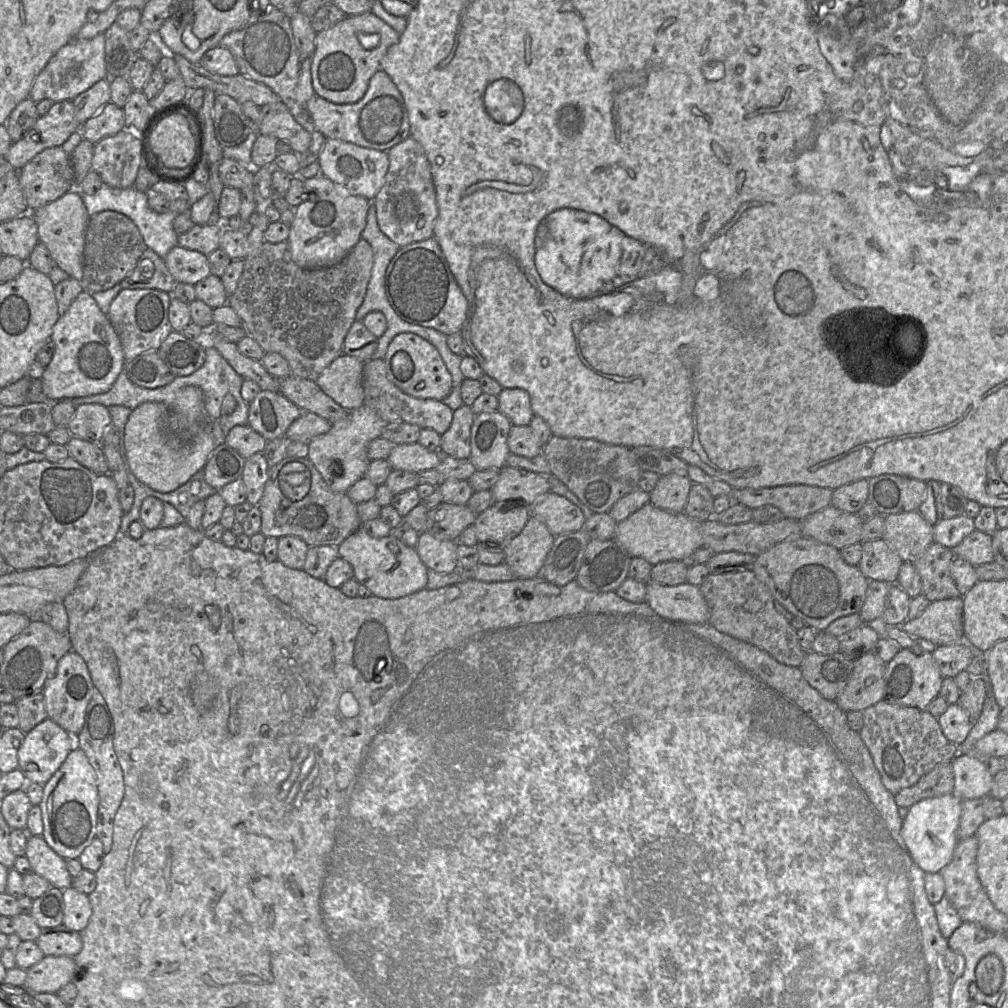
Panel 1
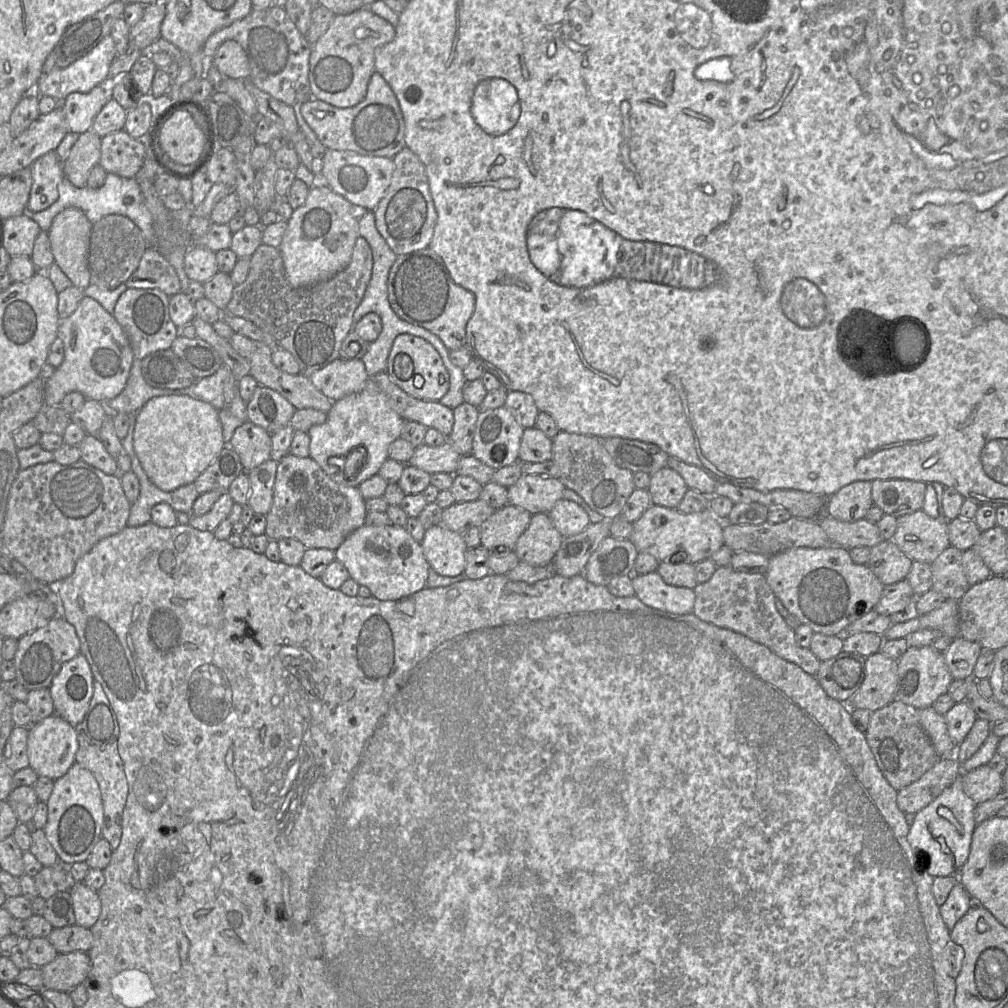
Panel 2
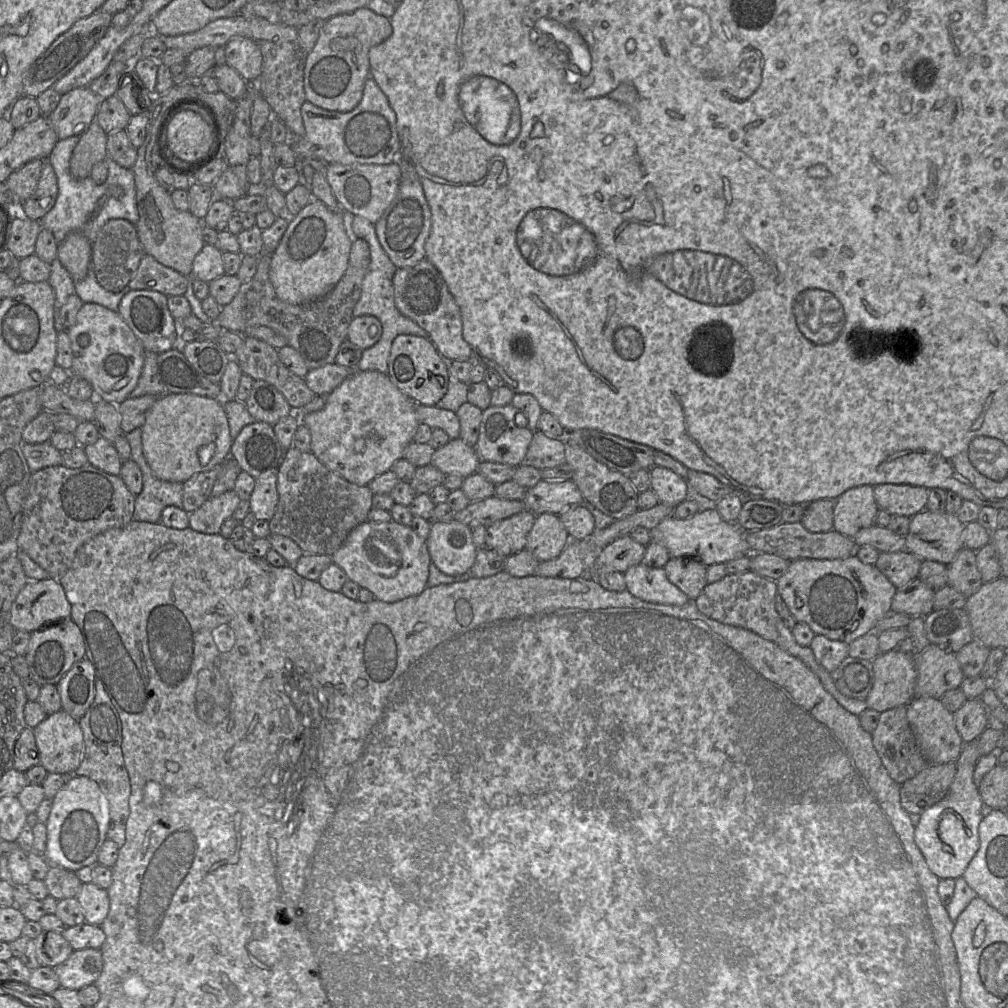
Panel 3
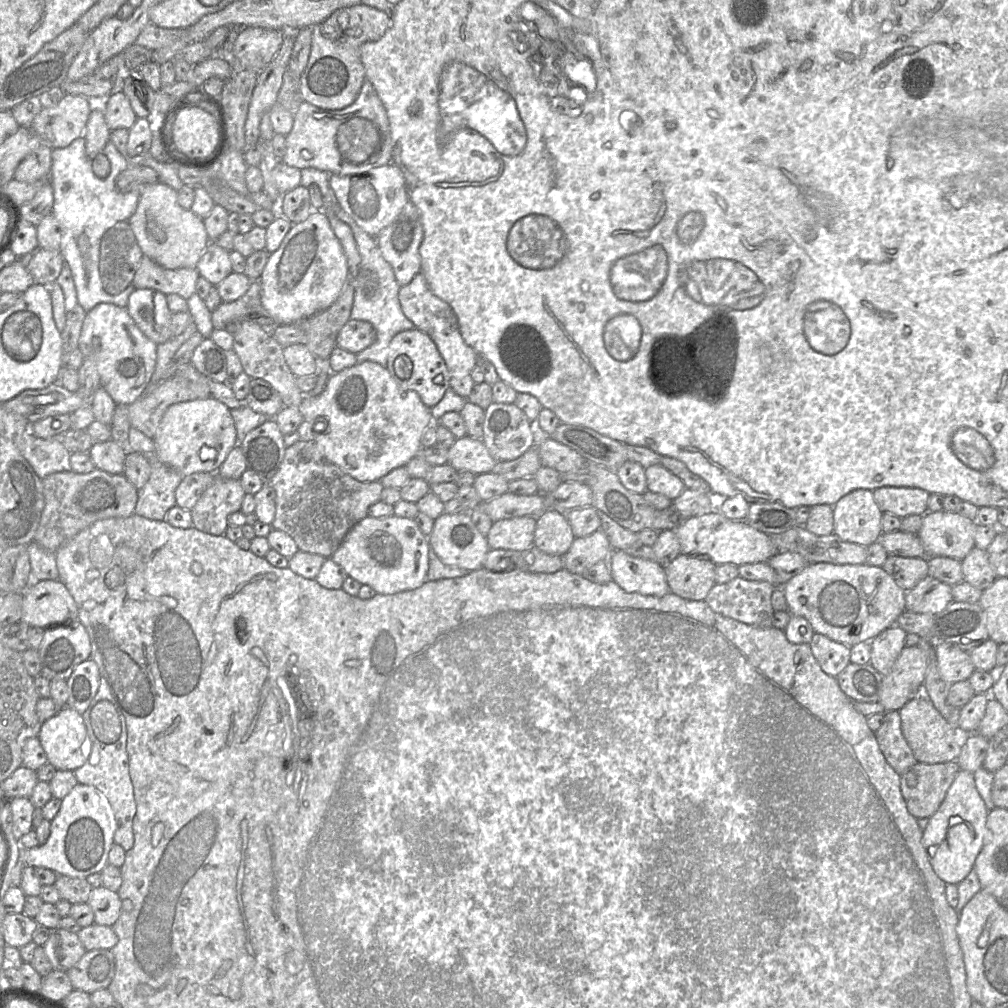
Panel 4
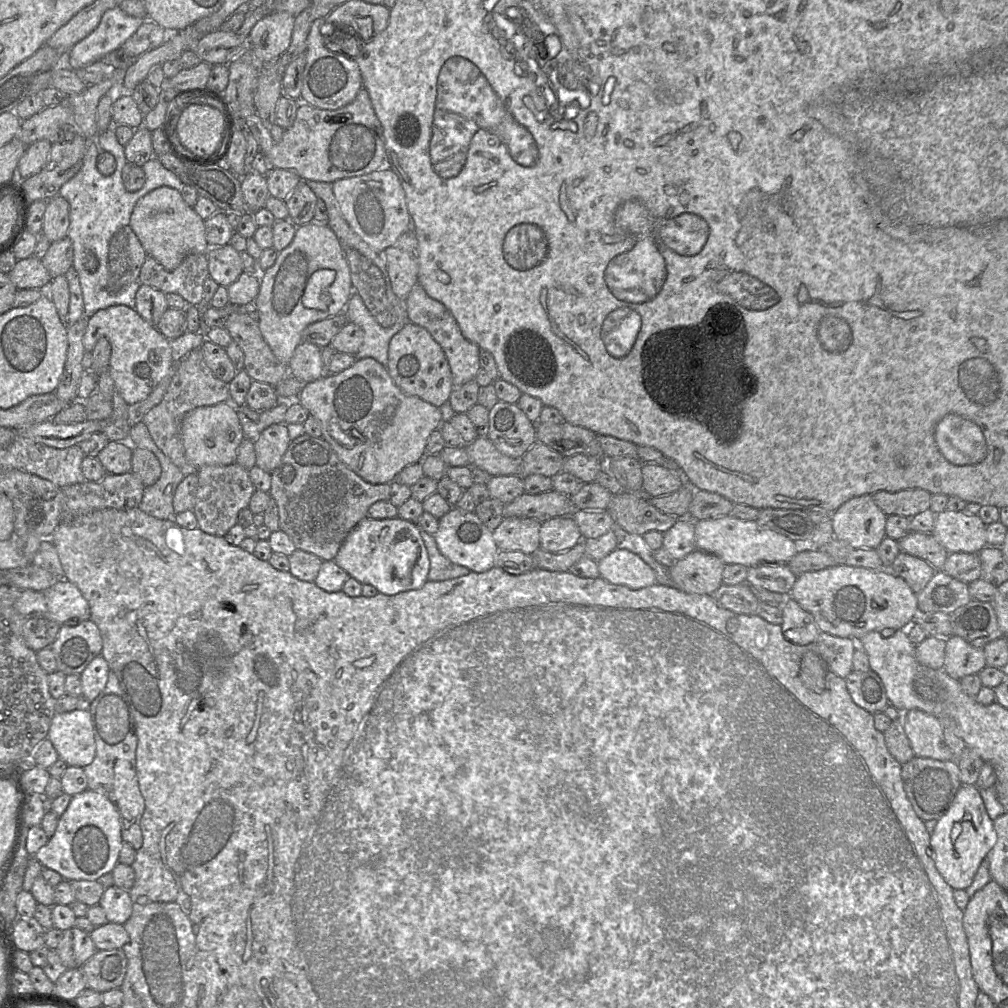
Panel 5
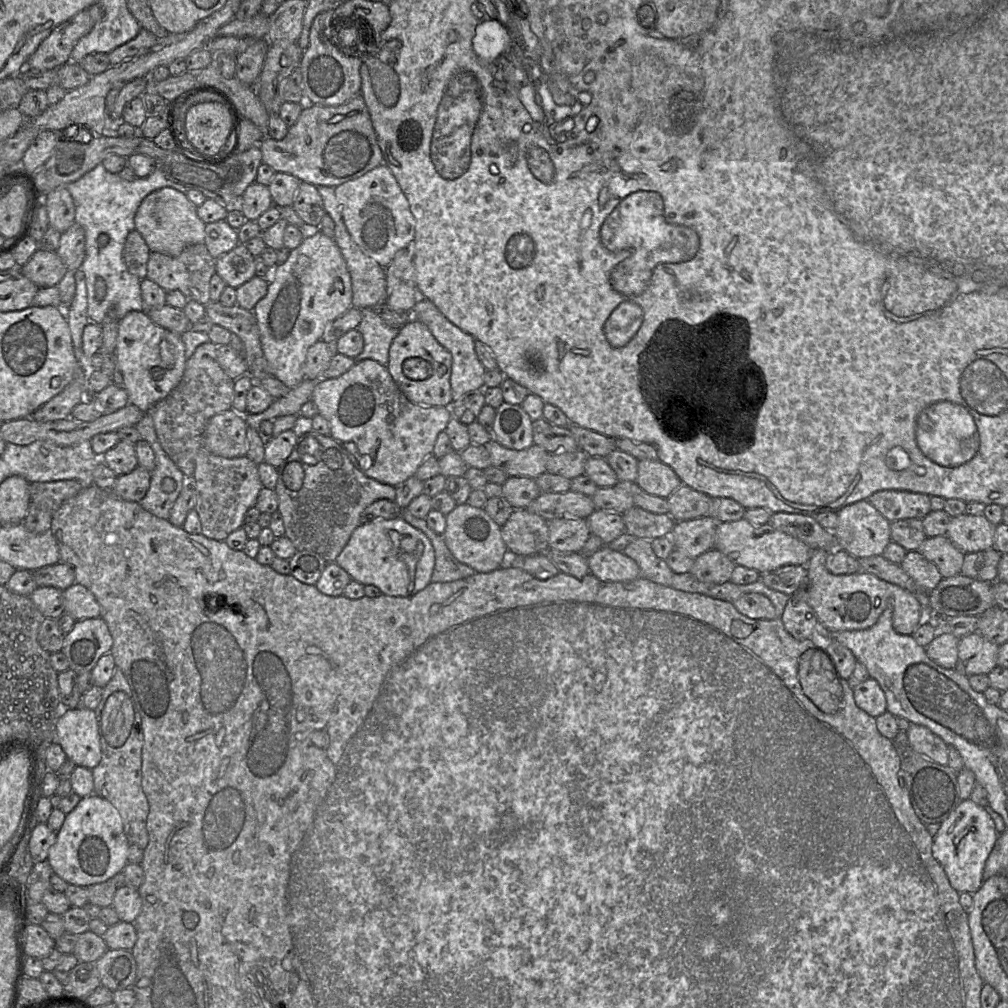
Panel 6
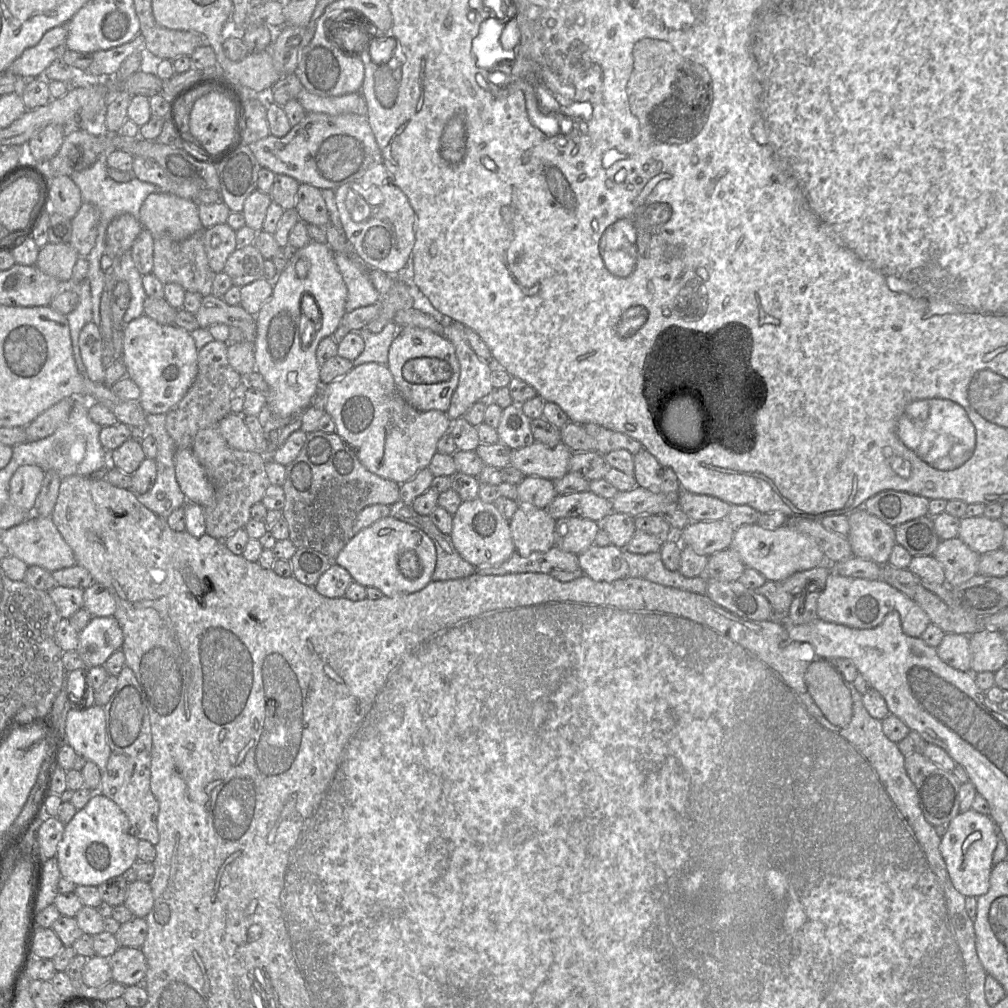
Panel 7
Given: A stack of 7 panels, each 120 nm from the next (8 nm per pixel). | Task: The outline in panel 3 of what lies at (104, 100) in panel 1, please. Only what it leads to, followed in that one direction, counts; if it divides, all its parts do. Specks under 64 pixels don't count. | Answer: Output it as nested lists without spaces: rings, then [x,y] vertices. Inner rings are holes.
[[[88,86],[75,88],[62,95],[53,112],[45,116],[48,117],[58,139],[81,136],[95,120],[100,101],[101,99]]]

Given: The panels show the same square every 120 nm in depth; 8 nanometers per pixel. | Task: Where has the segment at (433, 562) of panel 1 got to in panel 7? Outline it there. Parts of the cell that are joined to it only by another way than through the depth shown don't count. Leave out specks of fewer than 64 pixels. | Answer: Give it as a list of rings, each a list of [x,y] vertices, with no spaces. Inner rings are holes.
[[[478,497],[461,502],[453,515],[450,537],[458,553],[474,567],[498,566],[516,552],[509,520],[501,515],[493,503],[483,502]]]

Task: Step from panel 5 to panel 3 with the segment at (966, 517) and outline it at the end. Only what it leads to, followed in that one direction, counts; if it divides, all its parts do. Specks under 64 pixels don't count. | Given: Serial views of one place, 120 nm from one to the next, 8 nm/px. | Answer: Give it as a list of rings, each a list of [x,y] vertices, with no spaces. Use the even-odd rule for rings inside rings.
[[[922,510],[910,519],[905,549],[922,561],[949,565],[964,547],[964,525],[955,514]]]

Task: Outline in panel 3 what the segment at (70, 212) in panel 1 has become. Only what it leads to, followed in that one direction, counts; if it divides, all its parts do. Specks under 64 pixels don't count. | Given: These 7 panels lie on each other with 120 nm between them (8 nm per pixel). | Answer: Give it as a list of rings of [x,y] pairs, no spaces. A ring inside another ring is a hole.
[[[70,232],[58,245],[57,259],[74,281],[84,279],[91,261],[90,241],[79,232]]]

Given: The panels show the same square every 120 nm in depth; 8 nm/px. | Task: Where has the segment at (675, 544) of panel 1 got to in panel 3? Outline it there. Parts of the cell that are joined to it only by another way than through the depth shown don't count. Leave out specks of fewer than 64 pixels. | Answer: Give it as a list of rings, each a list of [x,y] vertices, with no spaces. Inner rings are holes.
[[[716,508],[698,511],[693,516],[685,519],[677,519],[671,515],[663,519],[650,531],[651,542],[657,542],[665,546],[670,558],[697,561],[706,567],[713,564],[727,563],[751,553],[745,531],[738,524],[725,521]]]

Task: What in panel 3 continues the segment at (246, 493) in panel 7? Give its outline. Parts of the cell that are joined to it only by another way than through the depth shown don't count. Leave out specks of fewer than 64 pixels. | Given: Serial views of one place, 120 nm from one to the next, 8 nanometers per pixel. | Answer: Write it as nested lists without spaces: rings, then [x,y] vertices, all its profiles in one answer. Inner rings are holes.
[[[234,490],[209,497],[198,509],[189,513],[189,527],[205,534],[218,534],[222,523],[232,517],[240,500]]]

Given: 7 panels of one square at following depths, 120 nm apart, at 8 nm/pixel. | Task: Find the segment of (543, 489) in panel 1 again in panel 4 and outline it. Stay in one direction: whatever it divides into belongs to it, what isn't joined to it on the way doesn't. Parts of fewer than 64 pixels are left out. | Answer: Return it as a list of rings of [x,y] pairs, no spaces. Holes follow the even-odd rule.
[[[562,482],[554,491],[541,494],[545,495],[547,509],[556,510],[564,514],[577,508],[592,506],[592,490],[587,484],[581,482]]]

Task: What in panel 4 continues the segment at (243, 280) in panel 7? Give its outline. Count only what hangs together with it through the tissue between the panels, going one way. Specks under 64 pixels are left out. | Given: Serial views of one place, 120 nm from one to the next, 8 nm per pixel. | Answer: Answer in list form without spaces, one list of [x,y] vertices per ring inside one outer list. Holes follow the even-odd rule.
[[[210,242],[196,265],[199,275],[214,286],[219,284],[233,272],[229,253],[230,251]]]

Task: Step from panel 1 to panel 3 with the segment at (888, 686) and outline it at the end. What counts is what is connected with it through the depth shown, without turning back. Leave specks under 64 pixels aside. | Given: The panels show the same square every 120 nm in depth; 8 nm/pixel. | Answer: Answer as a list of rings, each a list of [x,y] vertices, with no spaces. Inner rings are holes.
[[[929,643],[912,655],[917,672],[915,697],[940,699],[945,692],[960,687],[965,678],[956,653],[950,650]]]

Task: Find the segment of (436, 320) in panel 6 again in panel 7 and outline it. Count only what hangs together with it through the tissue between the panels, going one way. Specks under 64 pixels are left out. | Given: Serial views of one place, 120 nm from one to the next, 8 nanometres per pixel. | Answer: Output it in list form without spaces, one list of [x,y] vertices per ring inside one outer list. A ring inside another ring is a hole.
[[[443,319],[442,335],[454,346],[460,364],[460,377],[450,406],[446,412],[450,420],[455,420],[476,401],[490,399],[494,387],[491,372],[494,364],[482,360],[469,345],[460,323]]]

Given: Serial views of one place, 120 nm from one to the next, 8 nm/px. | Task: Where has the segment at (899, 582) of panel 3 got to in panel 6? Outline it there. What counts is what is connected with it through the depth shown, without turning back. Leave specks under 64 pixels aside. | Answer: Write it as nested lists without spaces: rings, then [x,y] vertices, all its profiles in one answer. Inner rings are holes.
[[[907,551],[899,565],[925,591],[934,589],[942,579],[937,567],[918,551]]]

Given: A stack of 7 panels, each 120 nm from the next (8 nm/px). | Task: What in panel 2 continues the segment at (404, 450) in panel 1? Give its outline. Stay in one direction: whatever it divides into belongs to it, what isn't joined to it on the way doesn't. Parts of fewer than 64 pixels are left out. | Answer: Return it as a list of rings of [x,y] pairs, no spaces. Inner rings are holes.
[[[448,441],[436,447],[423,443],[415,448],[408,464],[429,474],[437,472],[456,474],[460,458],[461,455],[453,449]]]

